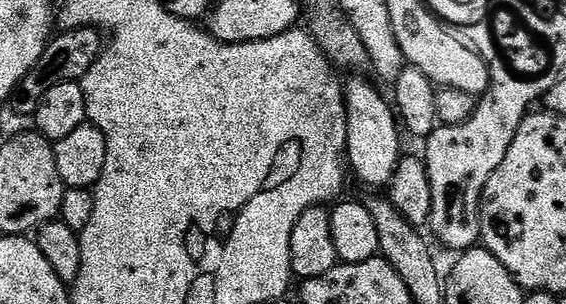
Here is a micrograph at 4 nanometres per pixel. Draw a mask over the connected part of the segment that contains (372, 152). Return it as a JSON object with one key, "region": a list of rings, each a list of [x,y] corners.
{"region":[[[355,76],[345,86],[347,104],[347,152],[346,165],[355,173],[355,178],[371,192],[386,191],[393,180],[393,172],[397,172],[397,164],[401,157],[399,151],[399,134],[401,123],[393,109],[392,103],[379,95],[380,87],[374,81],[366,82],[363,76]]]}

